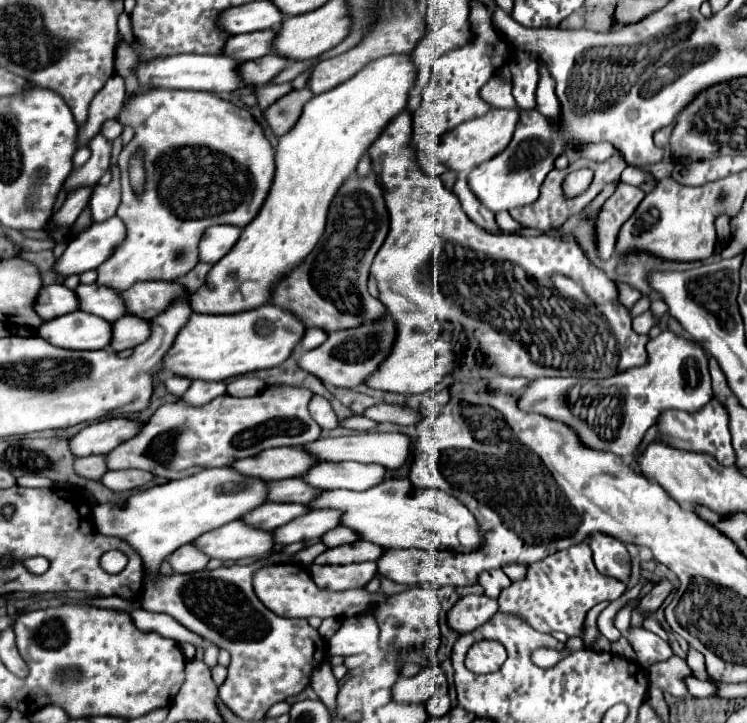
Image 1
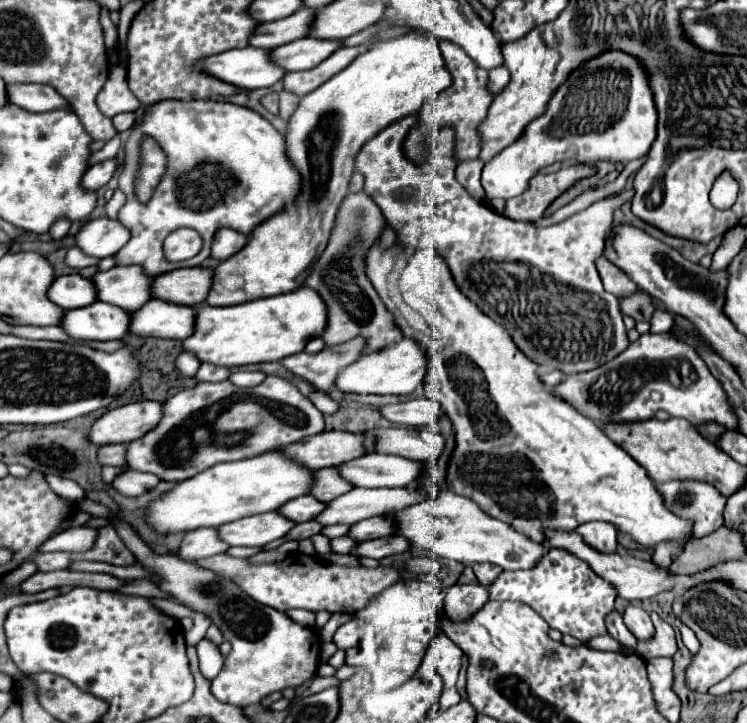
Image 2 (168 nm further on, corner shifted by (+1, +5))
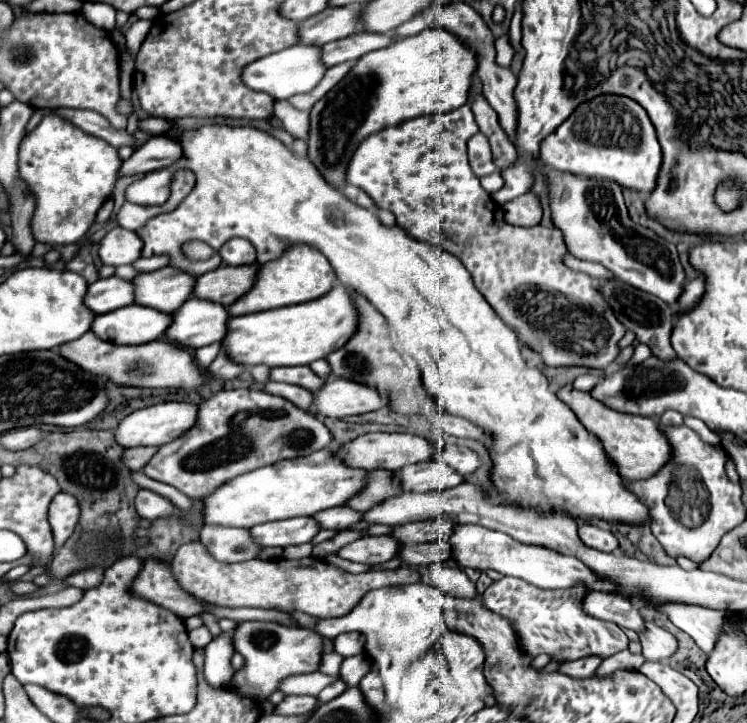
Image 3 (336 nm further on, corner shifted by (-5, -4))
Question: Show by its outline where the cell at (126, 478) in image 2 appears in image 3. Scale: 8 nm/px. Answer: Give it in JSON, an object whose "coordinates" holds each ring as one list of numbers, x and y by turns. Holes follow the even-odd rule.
{"coordinates":[[139,489,137,499,135,499,135,509,139,517,143,519,157,519,157,517,169,517,175,513,175,507,171,505,169,499,149,491,149,489]]}

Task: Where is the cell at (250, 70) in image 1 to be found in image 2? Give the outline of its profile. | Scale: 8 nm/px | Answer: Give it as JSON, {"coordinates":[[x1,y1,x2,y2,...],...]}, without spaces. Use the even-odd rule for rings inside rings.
{"coordinates":[[301,38,289,44,275,48,275,62,287,66,287,72,307,70,321,64,343,44,341,40,319,40,319,38]]}

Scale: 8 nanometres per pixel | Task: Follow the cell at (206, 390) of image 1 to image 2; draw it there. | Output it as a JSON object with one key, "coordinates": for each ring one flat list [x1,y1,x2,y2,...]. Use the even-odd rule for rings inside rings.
{"coordinates":[[203,362,201,368,197,370,195,378,197,378,199,382,223,382,223,380,229,378,229,374,231,374,231,370,225,368,225,366,215,366,215,364]]}

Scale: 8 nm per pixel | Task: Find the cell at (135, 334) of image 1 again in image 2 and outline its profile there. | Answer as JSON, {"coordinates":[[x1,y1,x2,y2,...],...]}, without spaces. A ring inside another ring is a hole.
{"coordinates":[[153,298,131,314,131,334,185,340,195,330,195,308]]}

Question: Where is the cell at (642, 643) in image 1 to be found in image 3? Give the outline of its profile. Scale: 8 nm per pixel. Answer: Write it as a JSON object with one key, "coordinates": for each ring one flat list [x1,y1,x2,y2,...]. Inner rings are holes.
{"coordinates":[[591,591,583,601,583,609,593,617,599,617,603,621,613,621,623,629,633,629,637,633,645,631,645,619,627,599,619,595]]}

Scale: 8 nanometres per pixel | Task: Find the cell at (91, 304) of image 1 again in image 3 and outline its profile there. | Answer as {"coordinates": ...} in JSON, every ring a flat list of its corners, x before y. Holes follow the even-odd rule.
{"coordinates":[[163,267,151,273,139,273,131,283,135,305,173,313,191,297,195,277,173,267]]}

